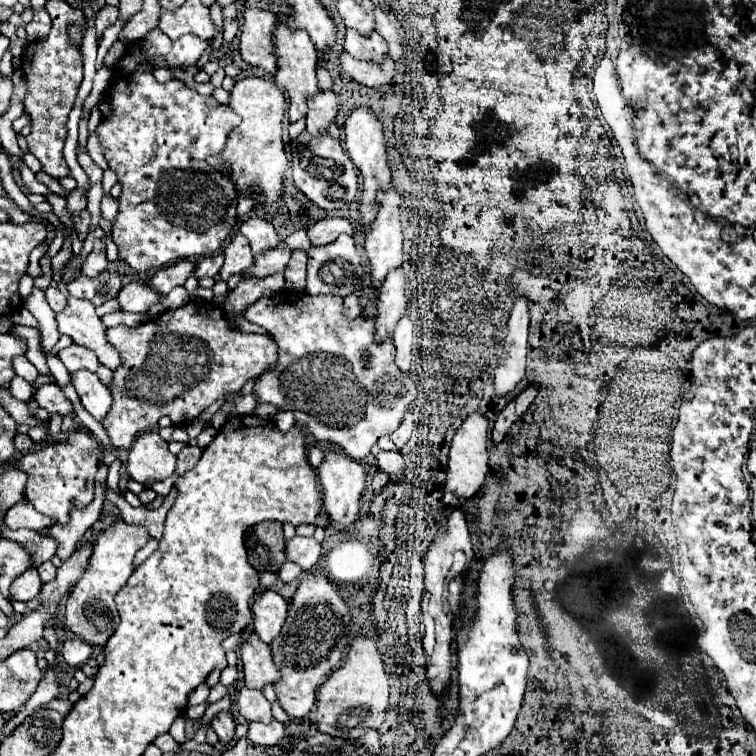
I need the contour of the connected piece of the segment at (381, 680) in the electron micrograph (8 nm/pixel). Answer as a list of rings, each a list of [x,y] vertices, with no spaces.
[[[357,638],[347,662],[335,670],[317,692],[317,730],[329,736],[357,740],[369,728],[379,728],[385,720],[389,706],[389,676],[383,668],[383,660],[371,640]]]

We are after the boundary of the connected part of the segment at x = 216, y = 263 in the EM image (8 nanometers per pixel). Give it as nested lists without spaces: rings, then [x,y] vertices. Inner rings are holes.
[[[223,254],[217,256],[207,256],[207,258],[199,258],[193,270],[195,278],[203,278],[203,276],[217,276],[219,270],[223,266]]]

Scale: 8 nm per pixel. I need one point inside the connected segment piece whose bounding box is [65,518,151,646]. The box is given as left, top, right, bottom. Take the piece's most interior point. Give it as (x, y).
(91, 614)

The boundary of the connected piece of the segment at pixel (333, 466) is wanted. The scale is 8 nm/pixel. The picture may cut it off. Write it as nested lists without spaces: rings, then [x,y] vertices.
[[[329,450],[317,468],[317,478],[323,488],[323,508],[329,518],[343,526],[351,526],[359,512],[359,498],[365,482],[363,466],[345,454]]]

